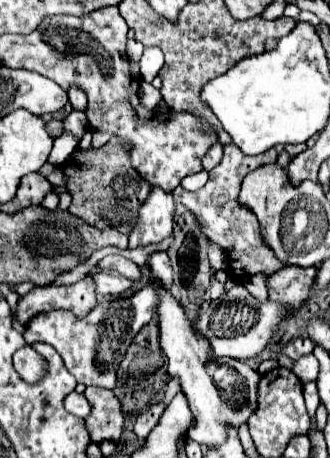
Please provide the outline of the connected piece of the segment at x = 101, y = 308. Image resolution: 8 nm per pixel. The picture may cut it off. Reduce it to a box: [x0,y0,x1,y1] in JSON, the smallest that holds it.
[23,252,173,390]

